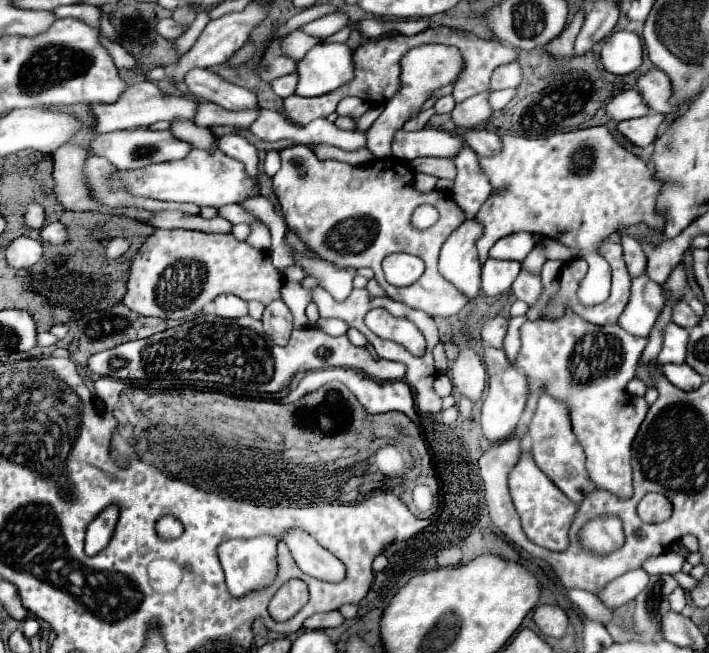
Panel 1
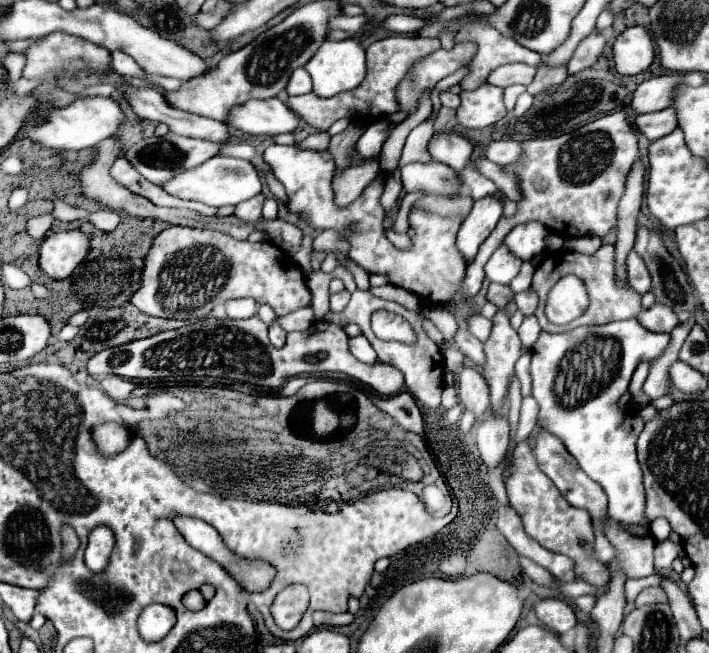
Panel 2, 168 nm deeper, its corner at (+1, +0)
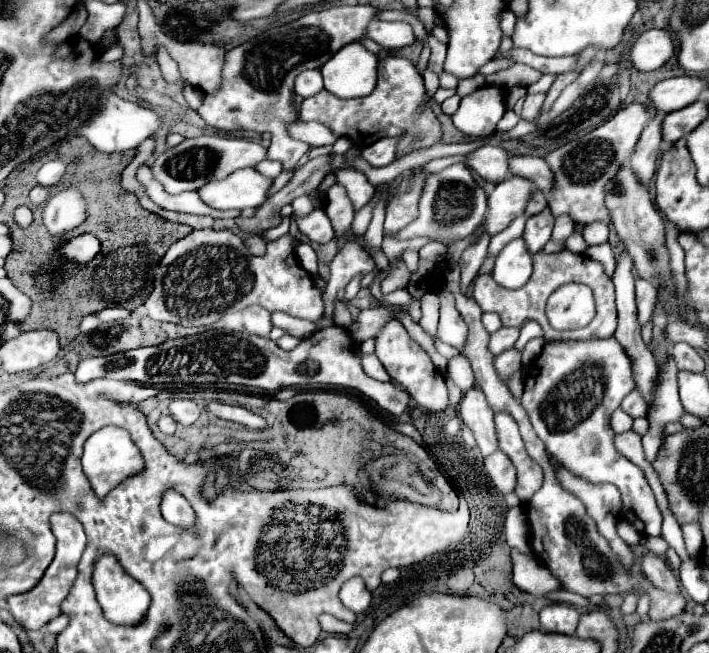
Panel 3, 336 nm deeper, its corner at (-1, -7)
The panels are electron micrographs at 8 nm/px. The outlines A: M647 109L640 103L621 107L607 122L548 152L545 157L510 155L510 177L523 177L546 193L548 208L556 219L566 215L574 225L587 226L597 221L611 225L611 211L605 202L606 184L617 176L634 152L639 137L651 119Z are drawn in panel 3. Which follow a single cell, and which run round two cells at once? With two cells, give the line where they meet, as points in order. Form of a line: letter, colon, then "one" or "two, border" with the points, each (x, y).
A: two, border (544, 157), (544, 161), (552, 174), (552, 185), (545, 192)

